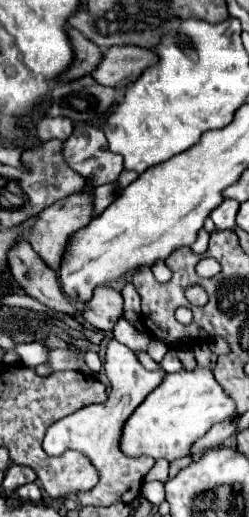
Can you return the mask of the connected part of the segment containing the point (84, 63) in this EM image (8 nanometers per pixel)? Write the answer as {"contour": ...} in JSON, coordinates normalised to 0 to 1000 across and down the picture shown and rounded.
{"contour":[[[273,54],[273,74],[289,81],[289,93],[297,93],[305,112],[297,112],[281,135],[265,143],[249,143],[249,155],[297,159],[305,151],[329,151],[345,143],[369,143],[378,132],[410,120],[418,101],[386,85],[353,81],[353,74],[337,74],[337,66],[321,66],[297,54]]]}

